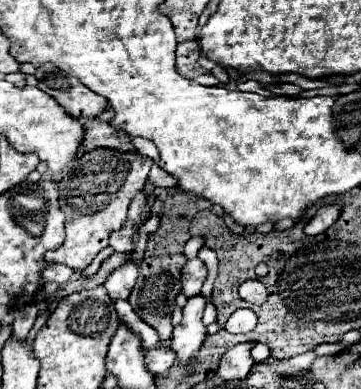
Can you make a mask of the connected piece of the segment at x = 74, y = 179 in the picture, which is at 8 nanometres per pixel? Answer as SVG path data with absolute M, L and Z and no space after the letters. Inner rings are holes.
M93 149L83 153L77 163L79 165L59 181L59 205L67 213L67 239L57 251L47 253L45 259L65 263L75 271L81 271L95 259L101 249L107 247L109 233L121 229L127 221L129 203L139 191L143 191L153 161L141 153L115 153L115 149ZM83 205L105 205L105 209L101 209L99 213L89 213L87 209L83 211Z

